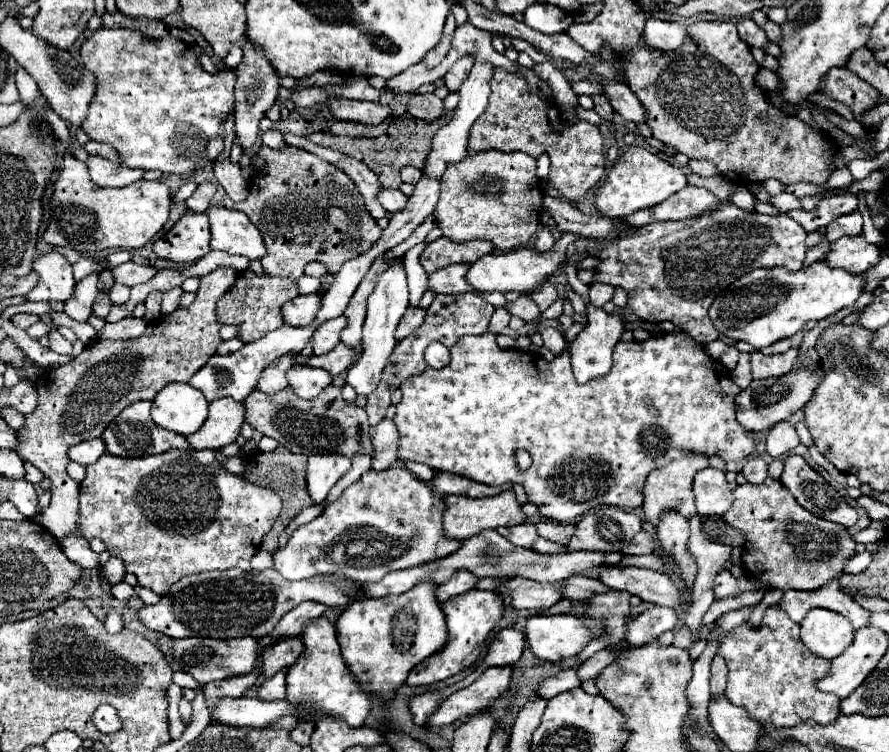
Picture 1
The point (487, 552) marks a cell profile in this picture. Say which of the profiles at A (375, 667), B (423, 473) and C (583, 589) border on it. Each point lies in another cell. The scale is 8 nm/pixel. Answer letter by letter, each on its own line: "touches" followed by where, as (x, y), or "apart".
A: touches (402, 593)
B: apart
C: touches (574, 575)

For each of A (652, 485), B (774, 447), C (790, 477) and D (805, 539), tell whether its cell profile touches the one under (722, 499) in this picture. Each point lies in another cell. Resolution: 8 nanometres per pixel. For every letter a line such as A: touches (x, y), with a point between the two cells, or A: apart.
A: touches (692, 488)
B: apart
C: apart
D: touches (732, 502)

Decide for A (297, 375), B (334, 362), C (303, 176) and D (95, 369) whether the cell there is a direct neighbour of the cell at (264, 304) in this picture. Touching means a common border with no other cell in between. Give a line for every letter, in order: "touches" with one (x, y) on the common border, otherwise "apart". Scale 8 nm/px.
A: apart
B: apart
C: touches (281, 277)
D: touches (220, 297)

